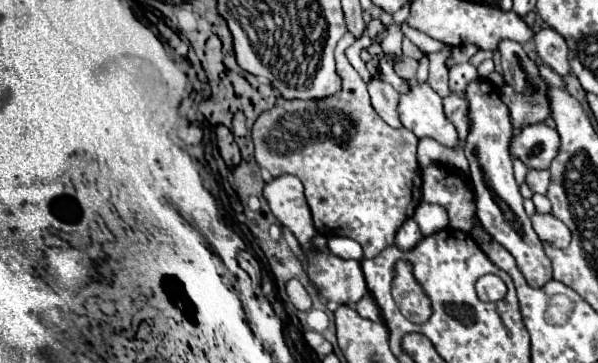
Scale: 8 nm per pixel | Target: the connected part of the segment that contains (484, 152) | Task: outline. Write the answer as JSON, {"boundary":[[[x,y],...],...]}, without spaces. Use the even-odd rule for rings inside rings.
{"boundary":[[[485,79],[473,81],[467,87],[465,95],[471,103],[471,133],[465,139],[463,151],[471,165],[471,183],[475,189],[477,217],[483,223],[485,231],[515,257],[517,267],[527,279],[527,283],[539,289],[553,279],[553,269],[531,225],[531,219],[523,209],[523,195],[519,193],[519,185],[513,177],[513,161],[509,151],[509,141],[513,133],[507,105],[501,101],[499,89]]]}

